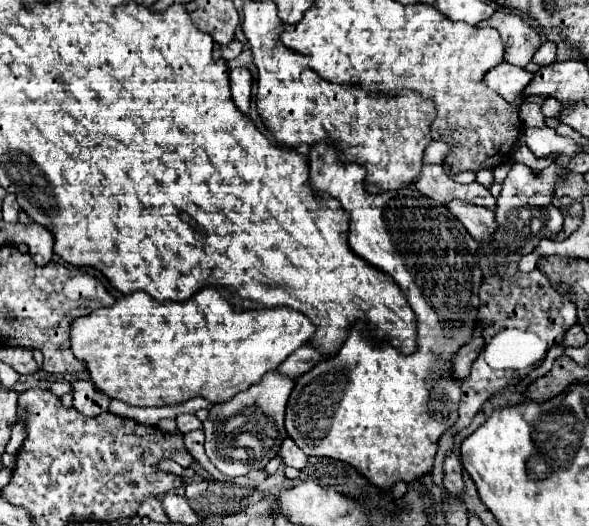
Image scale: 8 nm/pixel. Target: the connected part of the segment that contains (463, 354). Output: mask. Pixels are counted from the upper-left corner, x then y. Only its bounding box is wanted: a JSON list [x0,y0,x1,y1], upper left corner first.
[452,335,486,379]

